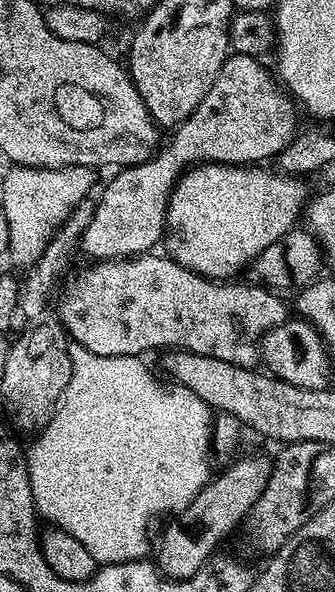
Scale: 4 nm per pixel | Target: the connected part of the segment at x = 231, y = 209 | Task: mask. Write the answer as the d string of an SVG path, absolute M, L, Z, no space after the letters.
M208 162L205 164L195 164L183 173L178 179L178 183L174 186L174 191L170 193L170 203L166 209L166 229L168 233L164 238L164 246L167 246L169 257L175 262L179 262L184 268L188 268L193 274L203 274L205 278L215 280L230 280L235 277L237 270L242 270L251 265L256 256L260 256L260 252L264 252L264 248L268 248L268 244L276 244L276 240L280 240L280 236L287 234L289 230L295 229L297 218L303 217L304 211L308 205L308 193L306 194L306 186L301 177L283 174L277 169L265 170L267 167L262 164L247 164L245 166L223 166L220 162Z

